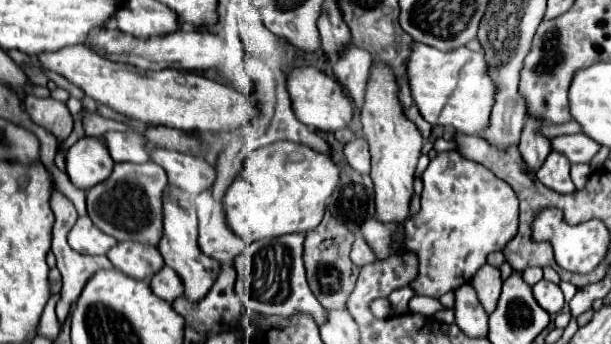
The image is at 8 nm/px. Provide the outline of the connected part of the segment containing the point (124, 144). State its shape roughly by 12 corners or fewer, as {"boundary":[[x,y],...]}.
{"boundary":[[104,133],[110,157],[130,163],[150,159],[138,133]]}

